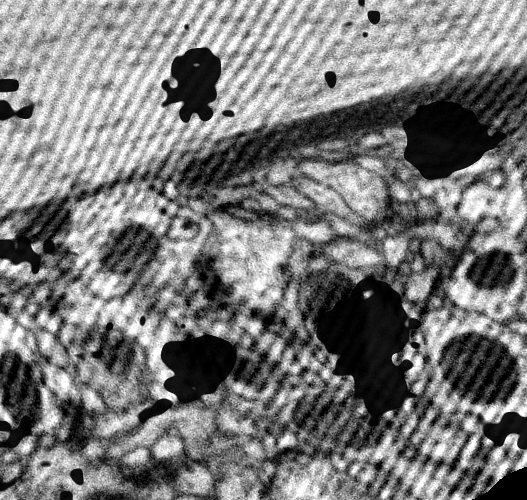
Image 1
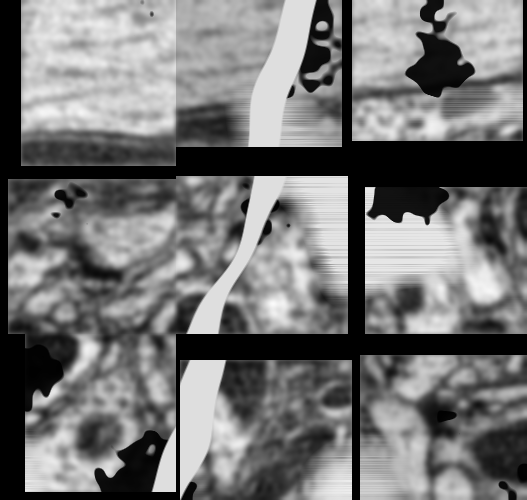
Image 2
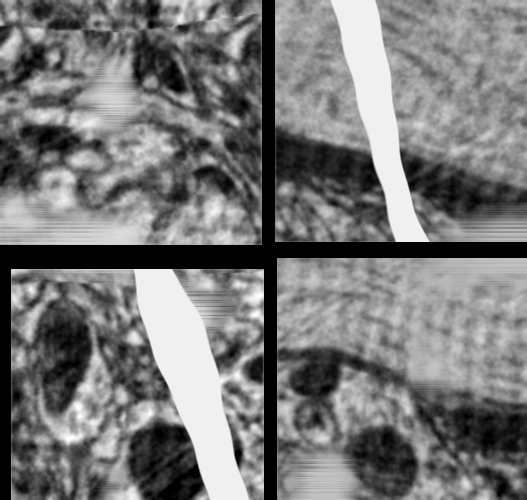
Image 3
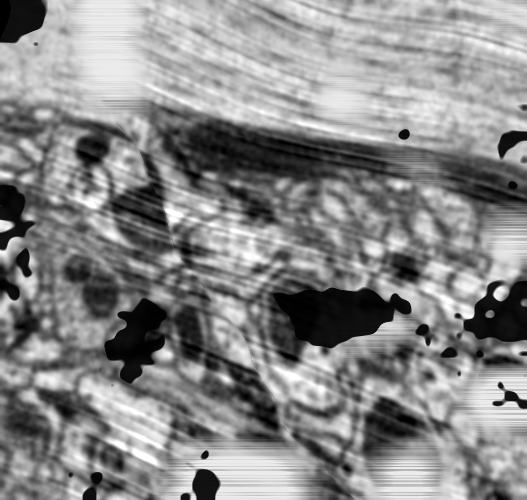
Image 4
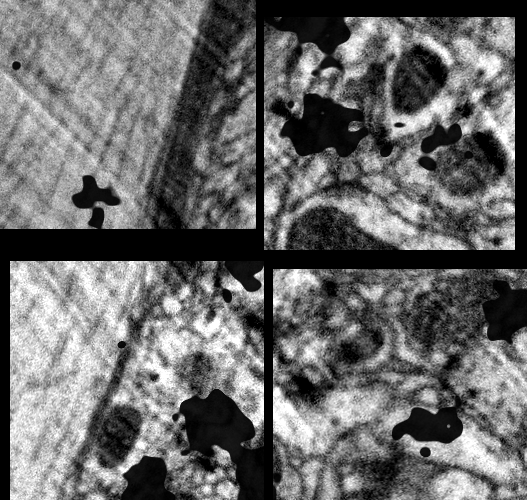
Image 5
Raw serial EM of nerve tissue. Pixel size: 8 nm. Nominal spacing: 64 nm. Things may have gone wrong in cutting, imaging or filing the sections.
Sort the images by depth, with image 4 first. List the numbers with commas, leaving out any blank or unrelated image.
4, 3, 1, 5, 2

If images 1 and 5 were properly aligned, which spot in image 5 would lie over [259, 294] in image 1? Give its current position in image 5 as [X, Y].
[298, 293]

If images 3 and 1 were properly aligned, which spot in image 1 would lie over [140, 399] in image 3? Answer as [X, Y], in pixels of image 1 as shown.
[427, 314]

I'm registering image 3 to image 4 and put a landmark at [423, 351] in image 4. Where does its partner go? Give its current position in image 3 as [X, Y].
[241, 364]

